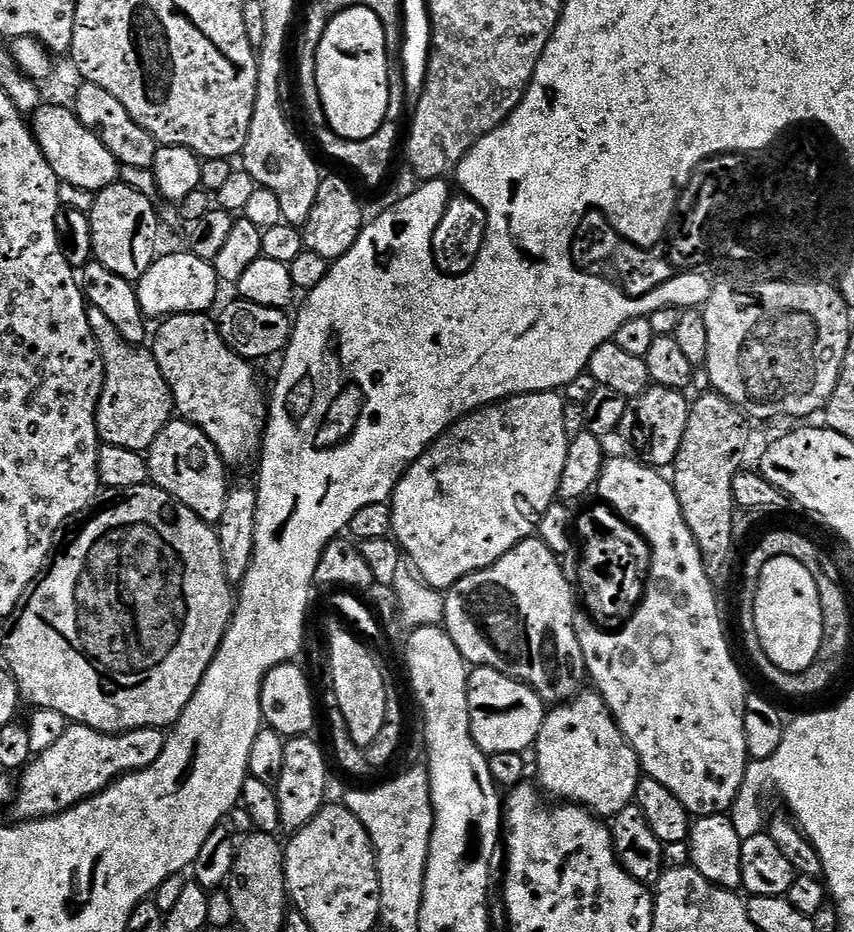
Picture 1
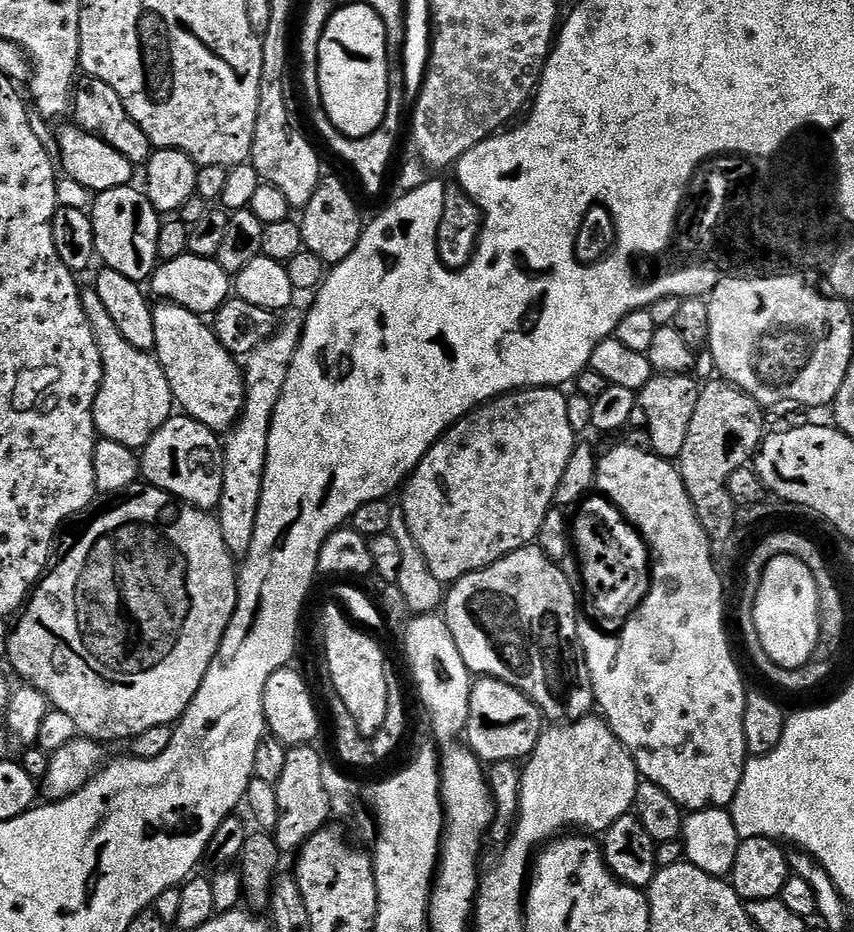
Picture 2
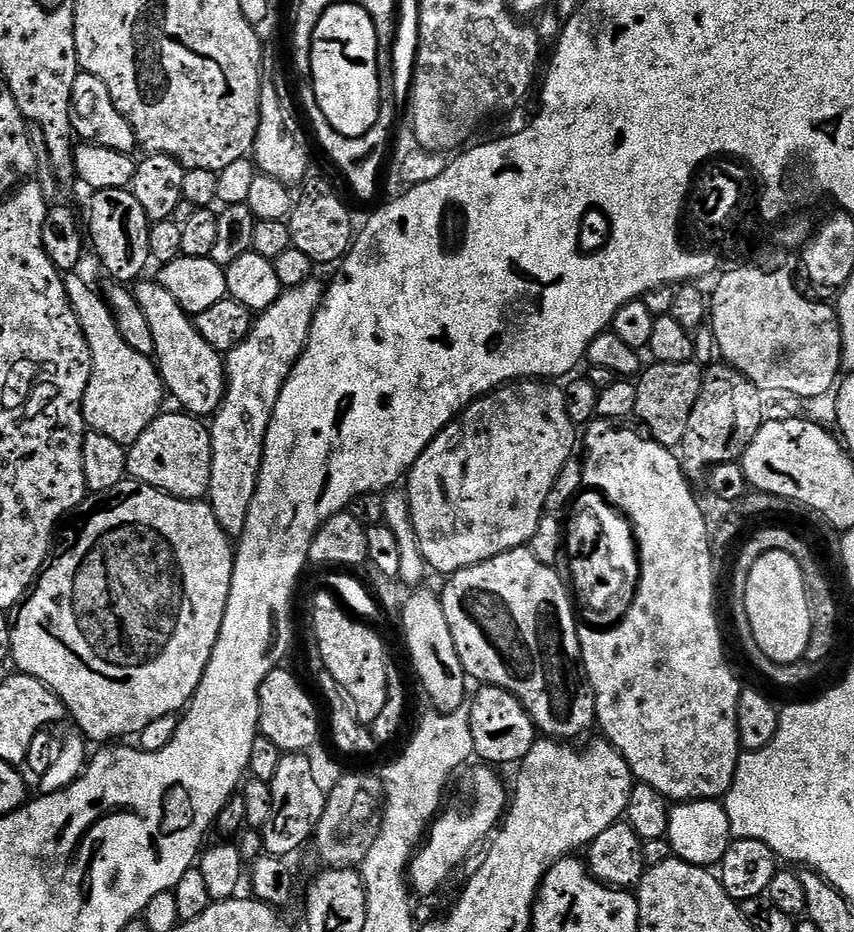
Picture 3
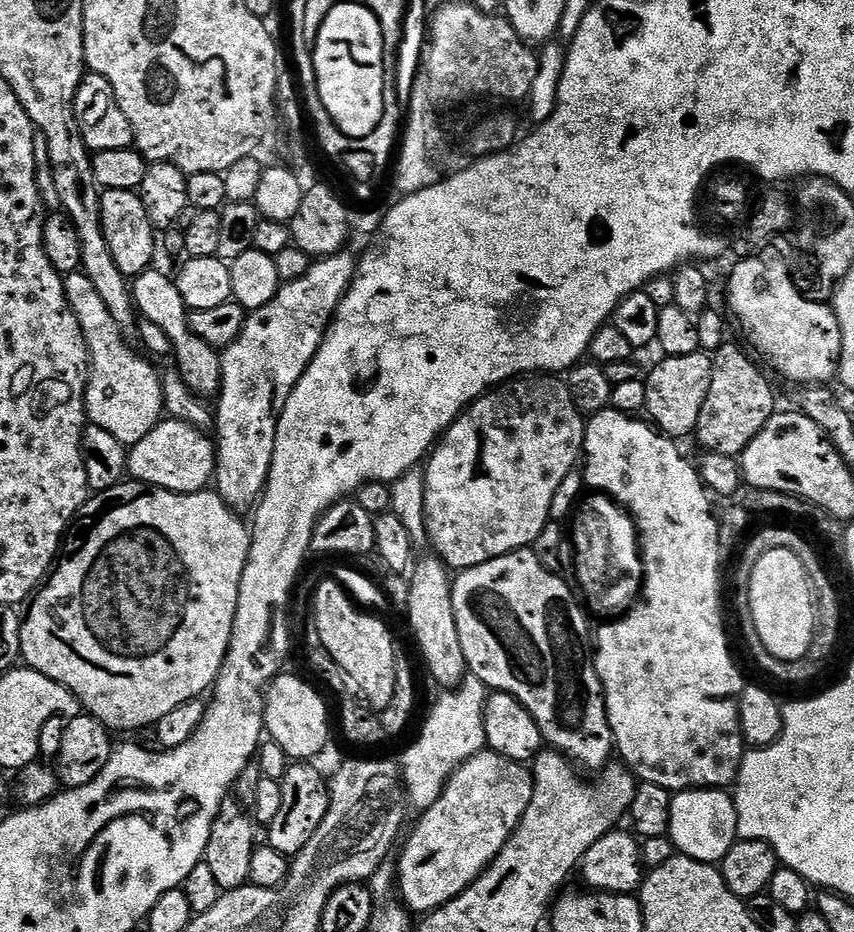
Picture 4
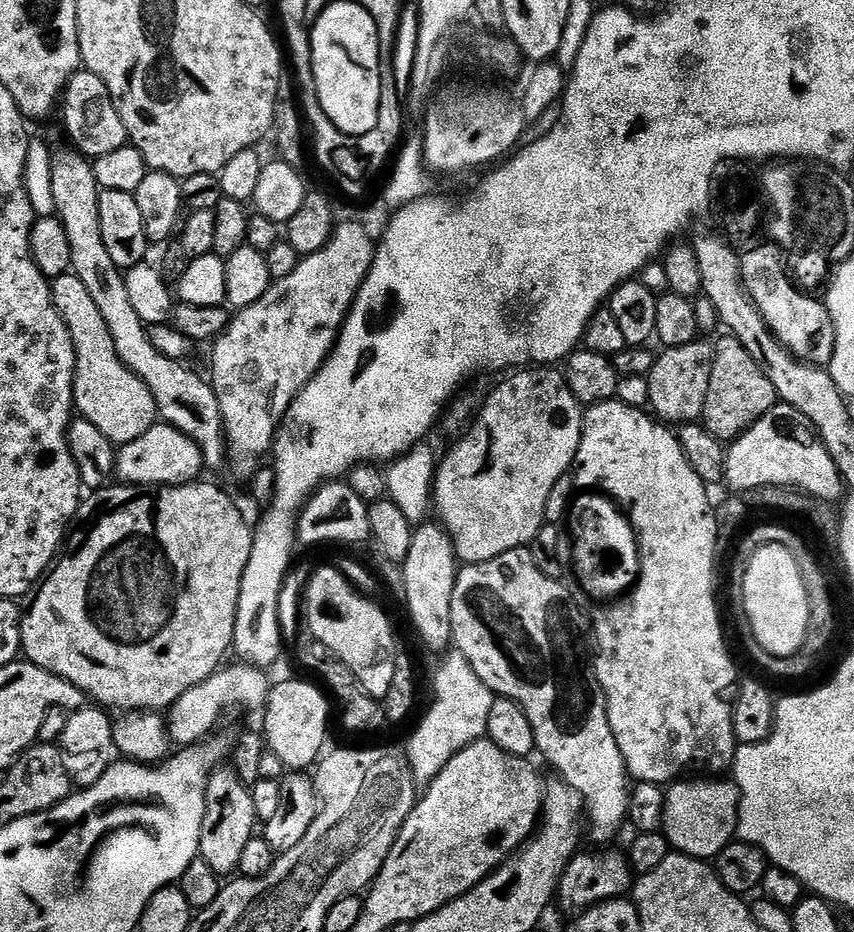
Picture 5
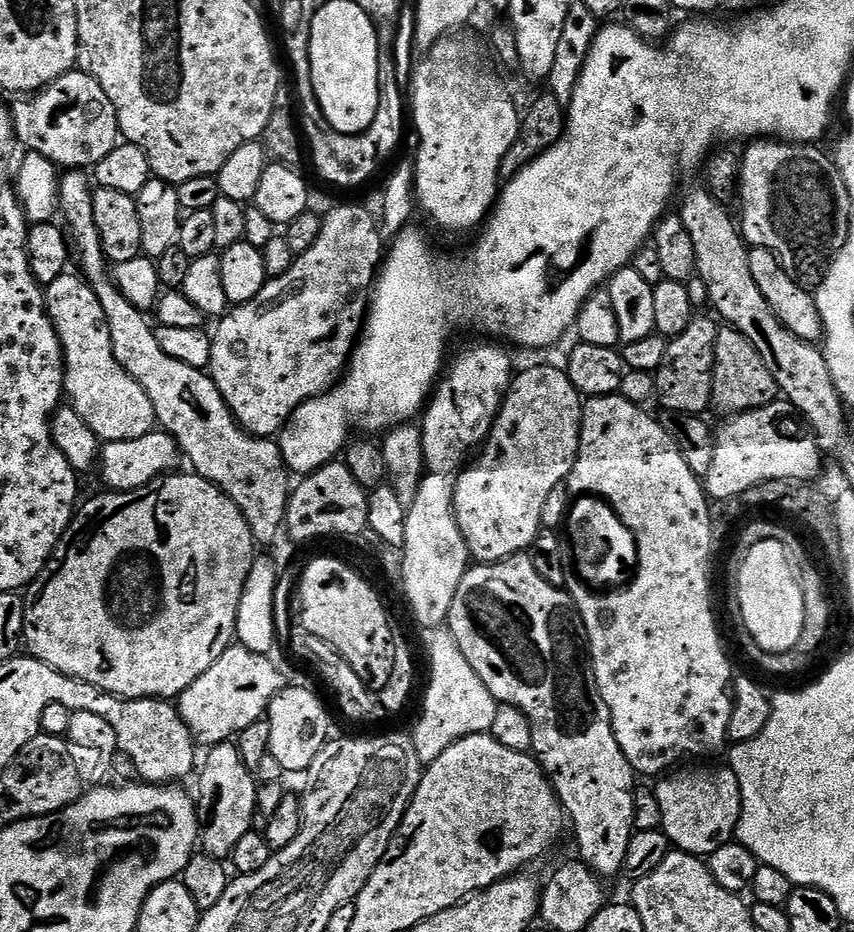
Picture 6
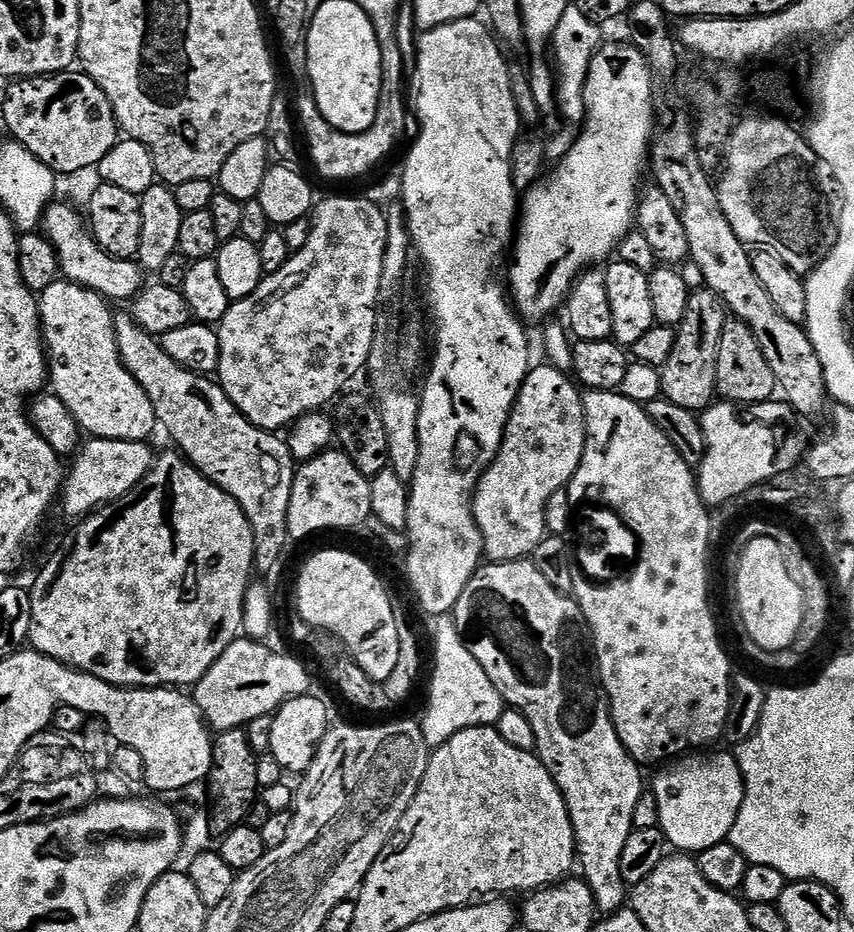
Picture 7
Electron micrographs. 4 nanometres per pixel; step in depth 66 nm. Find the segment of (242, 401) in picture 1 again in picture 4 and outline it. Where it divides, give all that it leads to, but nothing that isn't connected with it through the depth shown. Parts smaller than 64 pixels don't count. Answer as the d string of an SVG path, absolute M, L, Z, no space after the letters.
M156 271L142 272L131 281L132 303L147 323L158 326L158 330L166 330L166 338L170 338L172 356L174 361L176 360L175 371L179 372L186 386L190 386L190 390L201 398L215 397L220 391L221 353L202 342L202 338L198 338L198 334L194 334L188 328L189 309L184 307L184 299L175 279L164 272Z

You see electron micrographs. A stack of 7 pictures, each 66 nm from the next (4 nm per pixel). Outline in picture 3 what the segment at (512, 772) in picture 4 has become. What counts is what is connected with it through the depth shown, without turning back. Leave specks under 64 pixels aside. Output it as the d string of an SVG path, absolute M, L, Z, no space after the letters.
M480 766L472 776L472 804L460 804L457 808L445 807L432 821L426 843L417 851L410 865L410 884L417 893L428 896L436 892L452 876L452 871L483 842L497 831L510 808L510 792L504 789L495 767Z

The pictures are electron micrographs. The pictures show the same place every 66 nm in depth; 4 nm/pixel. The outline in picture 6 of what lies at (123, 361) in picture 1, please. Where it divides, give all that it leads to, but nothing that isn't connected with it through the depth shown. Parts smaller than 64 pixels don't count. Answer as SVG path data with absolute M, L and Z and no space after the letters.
M65 274L47 285L46 303L48 316L64 348L64 371L66 373L66 396L70 407L94 430L101 441L133 440L142 438L147 432L157 427L154 406L150 406L150 398L146 398L146 390L118 366L118 358L114 358L114 346L110 346L110 326L106 326L106 313L102 310L102 302L98 302L98 294L88 285L88 281L79 275Z

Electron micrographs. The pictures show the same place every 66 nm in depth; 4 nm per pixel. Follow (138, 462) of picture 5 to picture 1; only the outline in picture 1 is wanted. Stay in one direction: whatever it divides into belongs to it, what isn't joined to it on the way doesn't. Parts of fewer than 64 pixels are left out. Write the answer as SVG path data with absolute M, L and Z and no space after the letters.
M173 418L160 431L158 438L154 438L147 450L146 459L151 483L166 490L178 502L190 506L190 510L194 510L194 514L198 514L198 518L207 524L219 525L230 491L230 472L214 442L206 438L204 431L188 420Z

